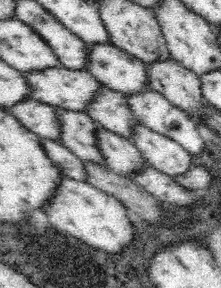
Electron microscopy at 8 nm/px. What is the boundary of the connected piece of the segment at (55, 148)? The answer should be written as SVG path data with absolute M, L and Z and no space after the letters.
M38 136L38 144L40 144L42 152L46 154L46 157L50 159L57 170L74 179L84 180L84 170L82 170L80 158L74 155L64 144L60 143L58 139Z

